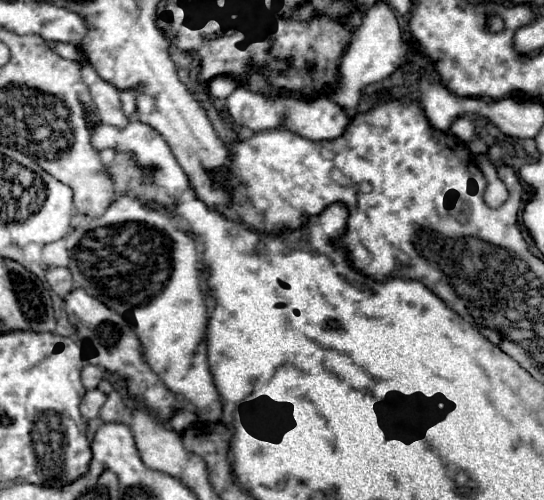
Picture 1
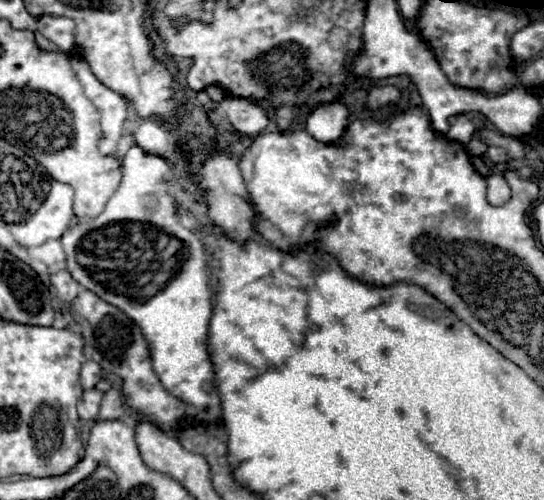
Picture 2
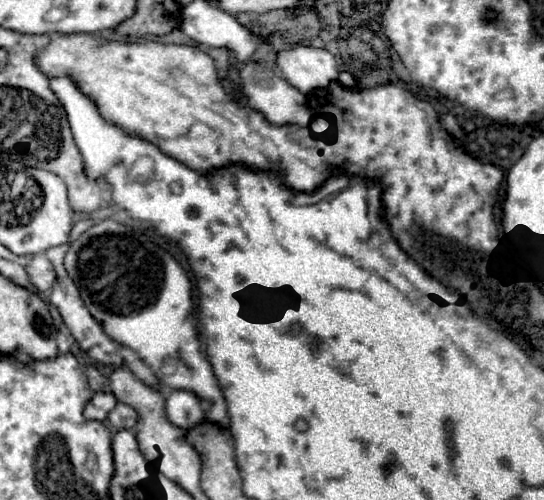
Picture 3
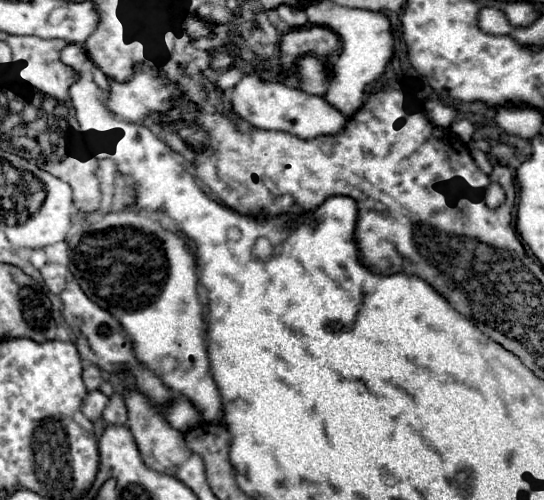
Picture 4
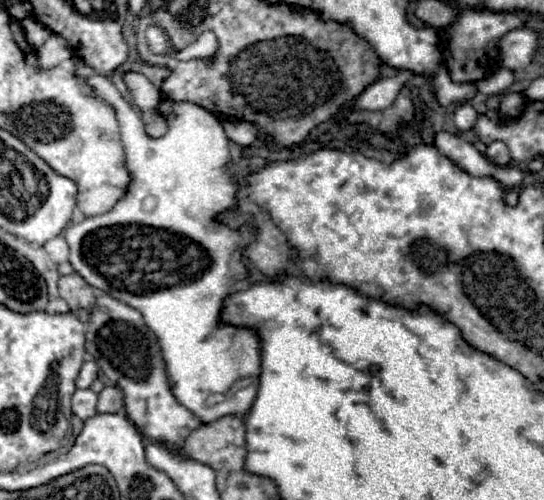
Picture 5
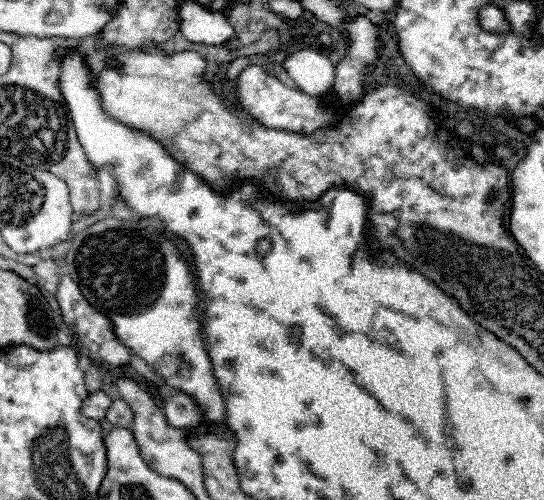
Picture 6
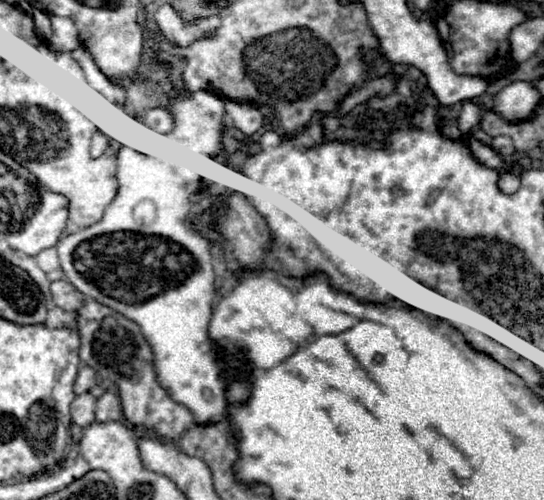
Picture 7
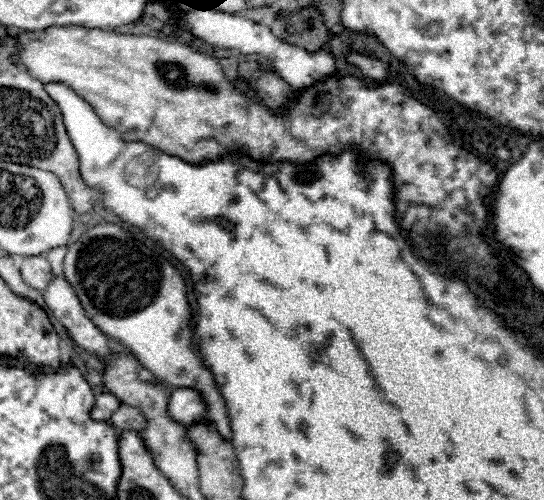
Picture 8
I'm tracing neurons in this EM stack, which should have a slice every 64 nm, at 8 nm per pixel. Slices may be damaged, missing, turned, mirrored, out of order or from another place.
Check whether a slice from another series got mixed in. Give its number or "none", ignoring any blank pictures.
none

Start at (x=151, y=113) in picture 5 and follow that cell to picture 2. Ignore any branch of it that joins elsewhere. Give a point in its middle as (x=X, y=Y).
(x=155, y=141)

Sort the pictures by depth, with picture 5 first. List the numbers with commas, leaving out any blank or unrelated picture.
5, 7, 2, 1, 4, 6, 3, 8

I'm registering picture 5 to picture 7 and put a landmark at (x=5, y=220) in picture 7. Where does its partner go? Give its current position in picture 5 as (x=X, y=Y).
(x=12, y=208)

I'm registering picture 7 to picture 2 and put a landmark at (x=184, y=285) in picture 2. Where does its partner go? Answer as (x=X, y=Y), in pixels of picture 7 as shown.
(x=180, y=292)

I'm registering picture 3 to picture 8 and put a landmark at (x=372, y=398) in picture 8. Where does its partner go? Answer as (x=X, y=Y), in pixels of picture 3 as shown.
(x=372, y=398)

